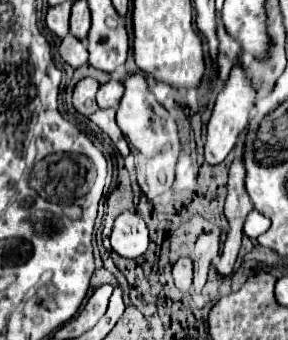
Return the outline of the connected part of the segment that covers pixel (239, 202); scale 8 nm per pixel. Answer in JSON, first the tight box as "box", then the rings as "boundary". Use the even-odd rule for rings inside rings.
{"box":[217,141,253,279],"boundary":[[[243,141],[235,147],[235,159],[229,169],[229,185],[227,185],[227,201],[225,201],[225,217],[229,221],[227,239],[223,243],[223,253],[217,263],[219,279],[227,279],[233,273],[233,265],[243,239],[243,223],[247,213],[253,209],[251,199],[245,191],[245,167],[243,167]]]}

